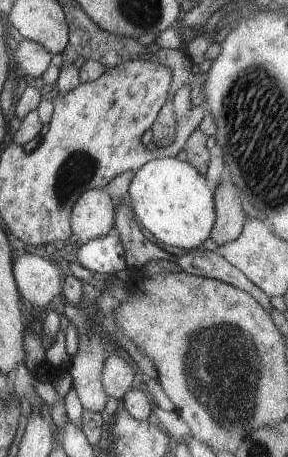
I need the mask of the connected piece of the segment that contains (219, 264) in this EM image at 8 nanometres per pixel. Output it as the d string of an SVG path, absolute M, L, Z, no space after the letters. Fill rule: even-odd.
M188 250L178 257L176 263L182 272L193 276L204 276L226 282L248 293L266 311L272 311L270 298L257 285L254 285L244 273L230 265L220 254L210 250Z

